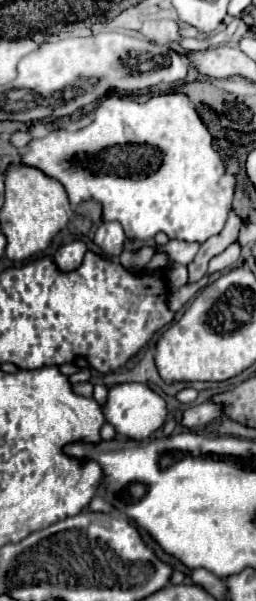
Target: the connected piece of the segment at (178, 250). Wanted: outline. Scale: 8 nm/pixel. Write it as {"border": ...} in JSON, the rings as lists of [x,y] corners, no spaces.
{"border":[[[169,241],[163,247],[157,247],[157,253],[167,253],[171,261],[177,261],[181,265],[189,265],[199,251],[199,243],[179,243],[179,241]]]}

